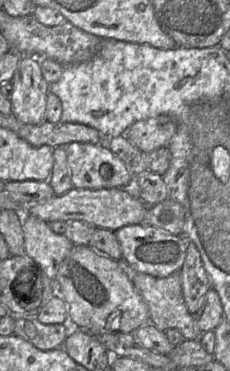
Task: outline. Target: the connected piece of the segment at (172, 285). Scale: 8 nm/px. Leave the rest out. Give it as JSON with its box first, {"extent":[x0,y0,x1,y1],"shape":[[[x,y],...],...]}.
{"extent":[119,259,200,340],"shape":[[[123,259],[119,261],[123,270],[133,283],[138,293],[149,308],[149,322],[158,330],[177,329],[185,340],[197,340],[200,333],[194,320],[194,316],[188,311],[184,301],[180,271],[176,271],[165,278],[154,277],[129,266]]]}

